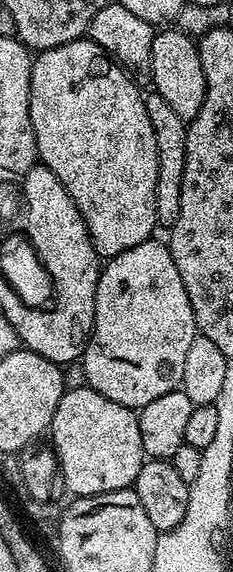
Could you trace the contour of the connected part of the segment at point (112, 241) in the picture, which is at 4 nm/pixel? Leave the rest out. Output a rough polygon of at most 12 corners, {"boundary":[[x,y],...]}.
{"boundary":[[87,36],[32,60],[36,153],[104,260],[153,237],[158,144]]}

